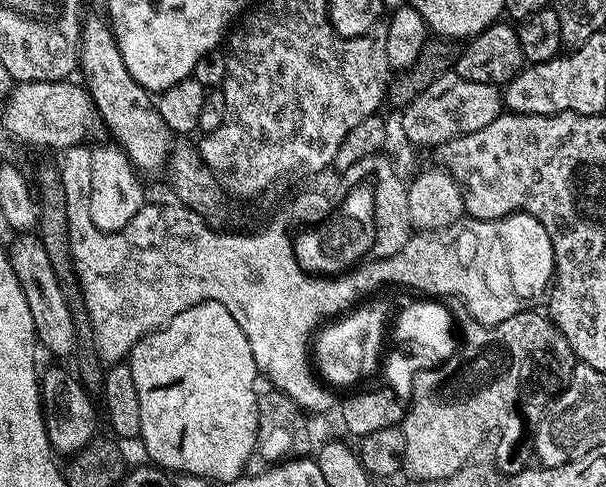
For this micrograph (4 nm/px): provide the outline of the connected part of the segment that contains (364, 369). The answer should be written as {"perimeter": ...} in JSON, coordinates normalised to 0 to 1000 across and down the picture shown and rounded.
{"perimeter":[[[620,624],[597,630],[589,630],[559,657],[543,663],[548,665],[545,669],[536,667],[520,692],[515,715],[518,747],[526,770],[543,791],[574,793],[584,789],[607,774],[619,760],[622,747],[625,754],[632,725],[630,698],[637,645],[632,632]]]}

